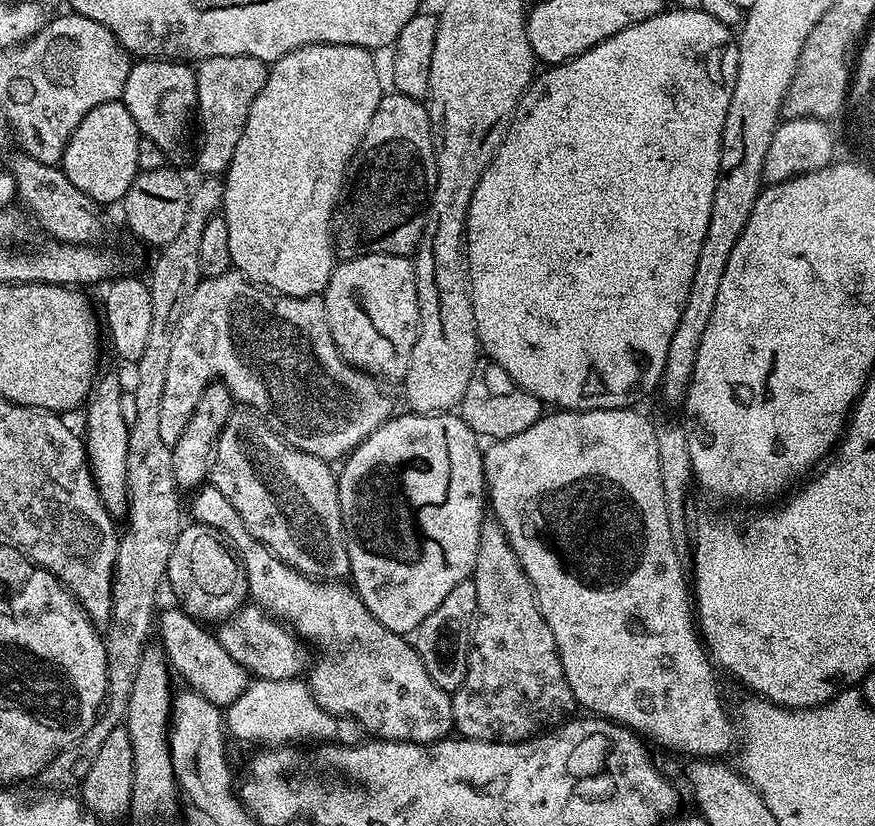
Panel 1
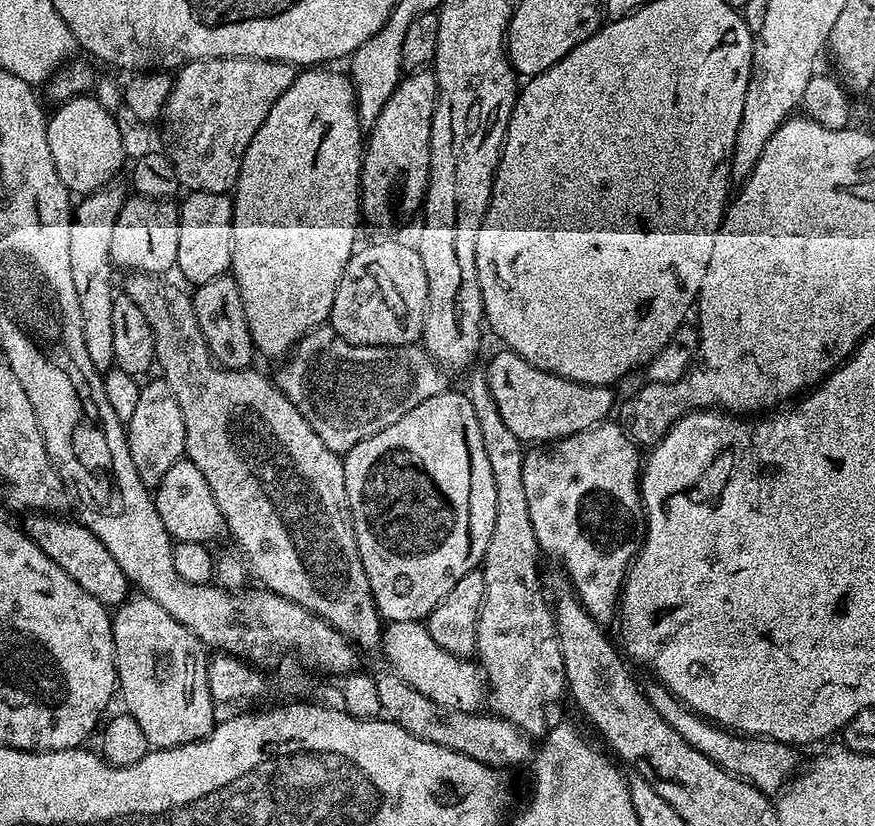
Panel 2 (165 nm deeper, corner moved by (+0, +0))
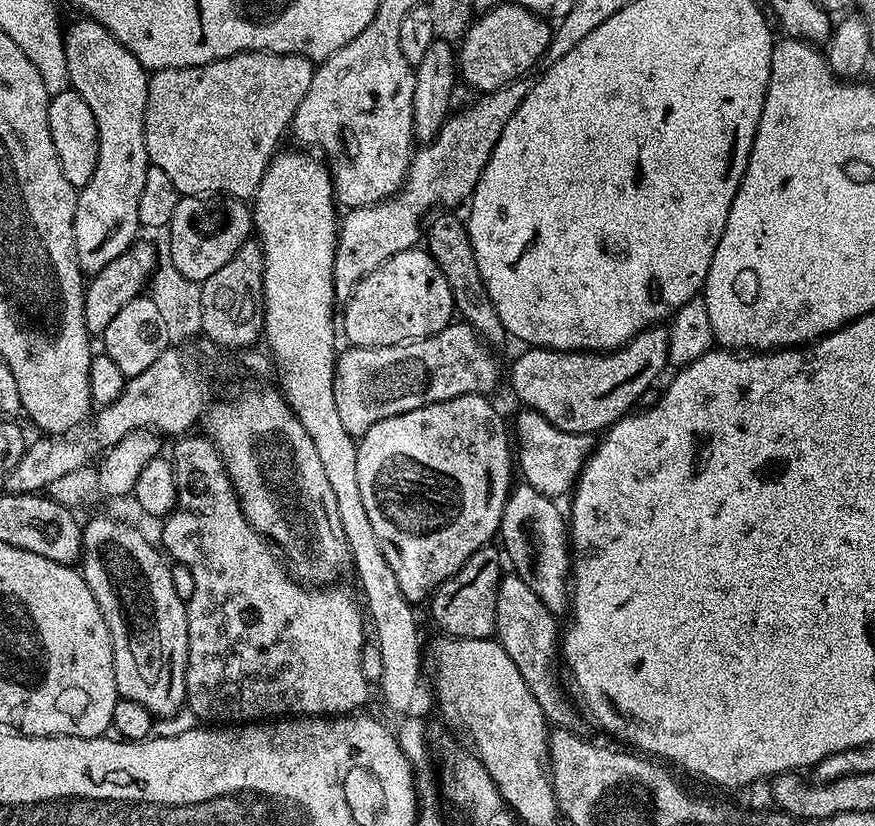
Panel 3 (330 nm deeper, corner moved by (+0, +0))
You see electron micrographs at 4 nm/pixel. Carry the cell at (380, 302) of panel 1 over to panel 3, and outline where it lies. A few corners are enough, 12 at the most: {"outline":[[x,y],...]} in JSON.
{"outline":[[423,247],[358,281],[342,308],[354,348],[453,323],[450,282]]}

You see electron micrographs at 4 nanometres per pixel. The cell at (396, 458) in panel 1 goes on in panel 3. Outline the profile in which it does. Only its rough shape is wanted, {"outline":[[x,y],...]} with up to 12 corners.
{"outline":[[487,395],[374,422],[358,494],[409,602],[499,533]]}

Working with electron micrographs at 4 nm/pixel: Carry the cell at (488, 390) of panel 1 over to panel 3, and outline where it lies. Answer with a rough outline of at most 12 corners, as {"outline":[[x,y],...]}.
{"outline":[[668,329],[614,352],[529,347],[506,380],[525,409],[600,434],[663,374]]}

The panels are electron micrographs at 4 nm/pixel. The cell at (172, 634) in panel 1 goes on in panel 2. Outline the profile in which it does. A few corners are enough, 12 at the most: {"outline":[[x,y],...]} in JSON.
{"outline":[[28,514],[22,531],[86,594],[119,606],[130,582],[85,524]]}

